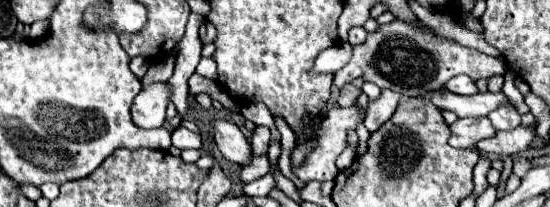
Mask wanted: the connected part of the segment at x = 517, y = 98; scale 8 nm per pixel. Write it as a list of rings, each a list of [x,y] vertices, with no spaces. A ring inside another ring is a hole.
[[[512,72],[504,74],[504,84],[502,91],[508,97],[511,104],[518,110],[521,115],[528,113],[530,110],[524,103],[524,96],[515,86],[516,75]]]

